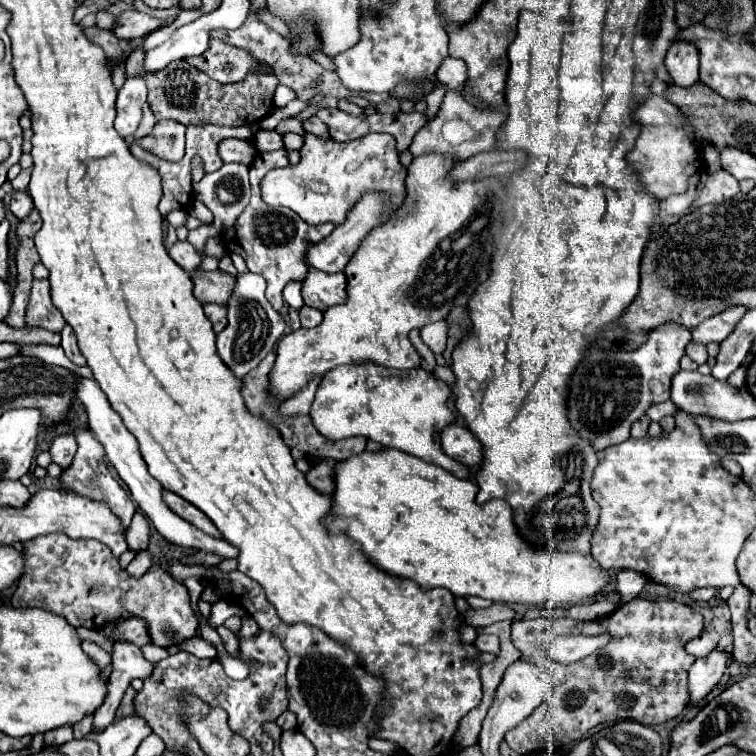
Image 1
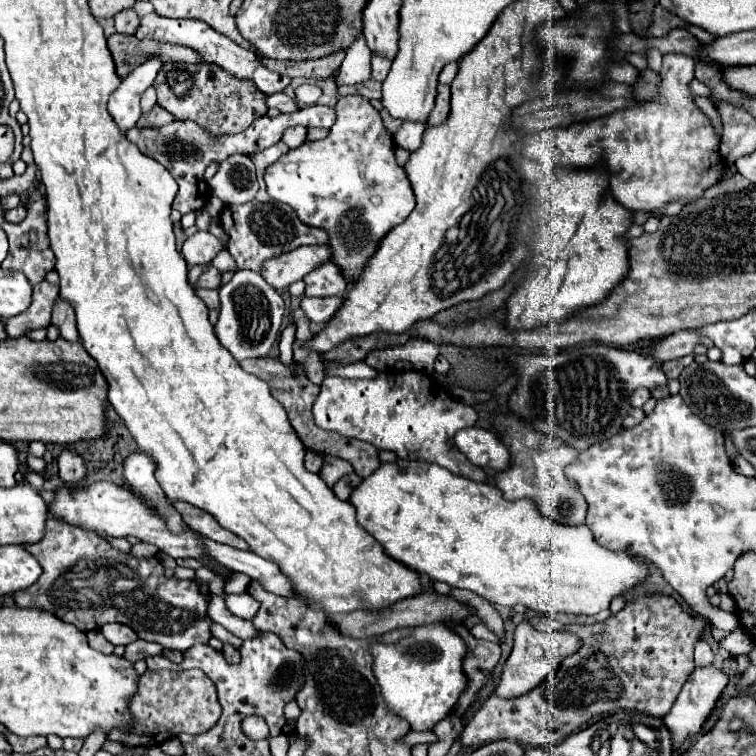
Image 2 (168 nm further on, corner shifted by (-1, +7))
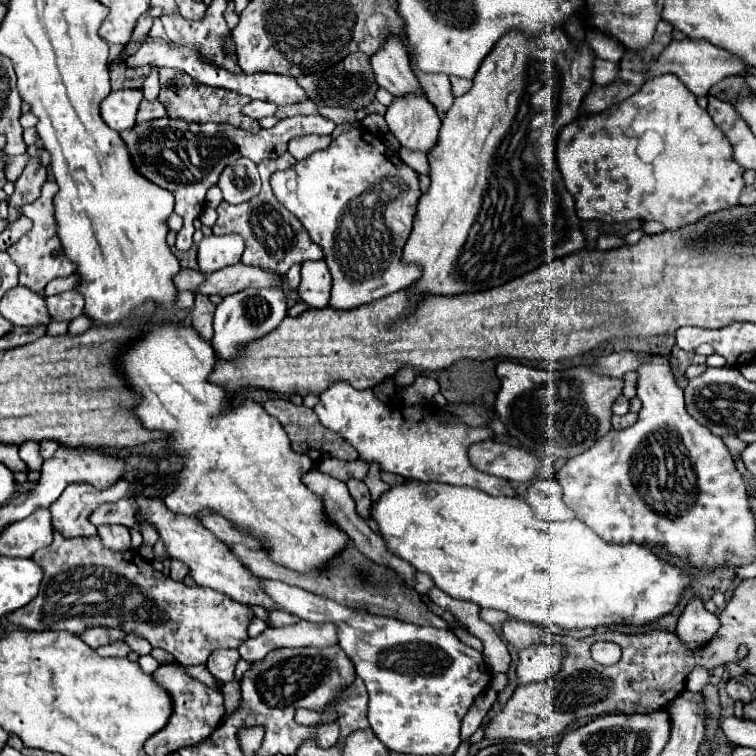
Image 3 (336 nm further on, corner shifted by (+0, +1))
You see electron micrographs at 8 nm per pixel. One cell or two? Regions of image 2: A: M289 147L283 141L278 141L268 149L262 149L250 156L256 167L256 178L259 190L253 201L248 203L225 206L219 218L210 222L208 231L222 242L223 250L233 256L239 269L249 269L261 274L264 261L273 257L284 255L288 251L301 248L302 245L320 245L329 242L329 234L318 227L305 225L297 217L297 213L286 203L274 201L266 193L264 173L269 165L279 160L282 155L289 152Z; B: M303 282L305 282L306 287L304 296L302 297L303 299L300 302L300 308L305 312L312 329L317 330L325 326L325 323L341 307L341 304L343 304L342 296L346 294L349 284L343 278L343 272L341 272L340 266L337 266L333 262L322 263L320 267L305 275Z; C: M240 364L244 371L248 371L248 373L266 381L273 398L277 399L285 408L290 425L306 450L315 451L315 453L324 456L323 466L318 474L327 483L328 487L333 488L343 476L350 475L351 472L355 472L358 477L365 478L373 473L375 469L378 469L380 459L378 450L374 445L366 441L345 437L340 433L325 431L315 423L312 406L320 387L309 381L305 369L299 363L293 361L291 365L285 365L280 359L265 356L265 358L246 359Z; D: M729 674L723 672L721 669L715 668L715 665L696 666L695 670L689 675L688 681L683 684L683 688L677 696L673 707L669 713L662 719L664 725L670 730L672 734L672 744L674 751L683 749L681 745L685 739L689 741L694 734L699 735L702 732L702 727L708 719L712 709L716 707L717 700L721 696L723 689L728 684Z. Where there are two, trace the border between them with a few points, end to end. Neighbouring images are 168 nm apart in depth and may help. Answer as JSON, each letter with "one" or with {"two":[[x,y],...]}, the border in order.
{"A":{"two":[[219,218],[219,222],[228,236],[226,250]]},"B":{"two":[[304,296],[323,297],[341,296]]},"C":{"two":[[324,456],[333,454],[344,458],[354,471]]},"D":"one"}

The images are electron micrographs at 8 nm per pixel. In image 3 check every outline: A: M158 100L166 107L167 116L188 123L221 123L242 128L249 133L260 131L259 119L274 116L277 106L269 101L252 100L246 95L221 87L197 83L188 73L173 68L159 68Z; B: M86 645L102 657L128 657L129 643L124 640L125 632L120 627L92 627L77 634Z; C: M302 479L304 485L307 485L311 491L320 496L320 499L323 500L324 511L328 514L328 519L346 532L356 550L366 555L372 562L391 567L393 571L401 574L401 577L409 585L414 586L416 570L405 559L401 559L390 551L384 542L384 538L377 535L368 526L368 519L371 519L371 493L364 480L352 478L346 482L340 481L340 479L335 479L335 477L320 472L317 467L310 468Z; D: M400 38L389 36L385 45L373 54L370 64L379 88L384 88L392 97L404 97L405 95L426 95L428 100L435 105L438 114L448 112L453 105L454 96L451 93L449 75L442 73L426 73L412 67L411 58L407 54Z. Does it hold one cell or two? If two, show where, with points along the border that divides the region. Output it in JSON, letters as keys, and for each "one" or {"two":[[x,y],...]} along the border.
{"A":{"two":[[253,100],[250,100],[241,111],[257,120]]},"B":{"two":[[123,640],[119,639],[114,642],[108,642],[95,649]]},"C":{"two":[[346,482],[345,485],[354,503],[355,512],[366,522]]},"D":{"two":[[414,69],[412,71],[413,74],[425,94]]}}

